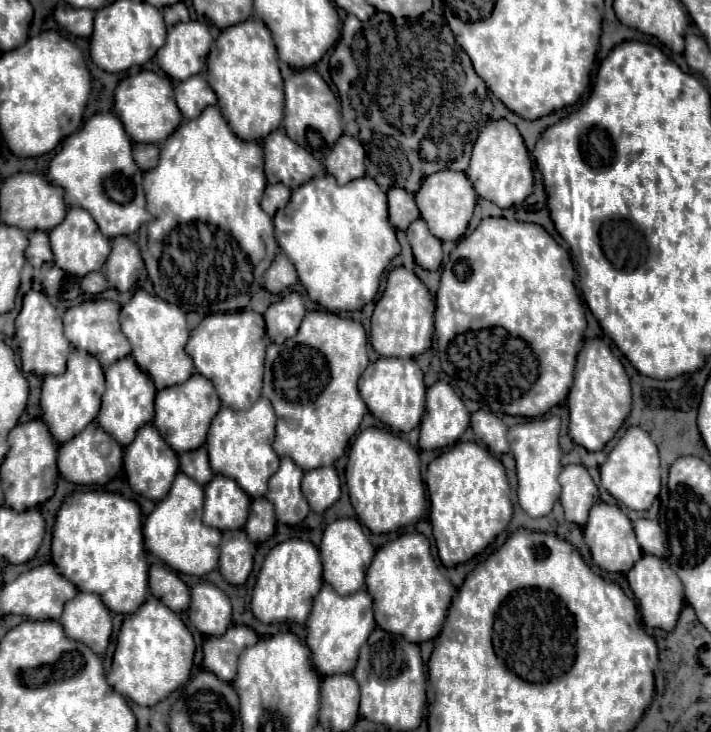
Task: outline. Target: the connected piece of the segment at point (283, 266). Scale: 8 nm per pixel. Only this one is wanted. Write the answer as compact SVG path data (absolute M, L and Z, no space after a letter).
M278 253L274 257L274 261L272 261L272 265L264 273L264 287L266 287L266 291L280 293L286 287L292 287L294 283L298 283L294 265L290 263L290 259L284 253Z

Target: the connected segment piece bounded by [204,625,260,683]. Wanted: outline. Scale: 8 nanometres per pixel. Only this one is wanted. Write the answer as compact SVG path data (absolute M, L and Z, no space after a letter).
M232 625L222 637L210 637L204 643L204 667L220 681L230 683L236 677L238 655L260 637L246 625Z

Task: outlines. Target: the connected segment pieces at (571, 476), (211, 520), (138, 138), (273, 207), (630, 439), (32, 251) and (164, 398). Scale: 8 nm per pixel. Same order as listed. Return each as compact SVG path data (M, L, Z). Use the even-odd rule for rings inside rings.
M566 465L560 473L562 495L560 503L564 507L566 519L576 525L586 525L588 511L600 501L598 487L592 481L584 465Z
M216 475L214 481L204 487L204 493L204 525L218 531L244 529L250 511L250 497L238 487L234 479Z
M138 71L122 79L114 93L114 109L126 129L126 133L136 143L162 143L180 125L182 115L174 101L172 81L166 75L156 75L154 71Z
M268 185L264 195L262 195L262 209L268 215L274 215L278 209L282 209L290 199L290 189L286 185Z
M630 427L624 437L610 451L606 463L600 467L602 487L628 509L646 511L660 493L660 457L650 435L640 427Z
M38 231L38 233L30 235L30 245L26 249L26 259L34 269L40 269L44 263L52 261L52 251L50 251L46 231Z
M194 373L188 381L158 391L154 425L162 433L162 439L176 453L184 453L184 451L198 449L204 445L210 421L218 413L218 409L220 409L220 399L218 399L218 393L212 385L212 381L202 377L200 373Z

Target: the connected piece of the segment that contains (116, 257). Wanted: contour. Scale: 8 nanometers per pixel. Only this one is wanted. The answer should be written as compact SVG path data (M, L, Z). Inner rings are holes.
M130 237L112 239L112 251L102 271L110 287L118 291L130 291L144 273L144 261L140 257L138 243Z

